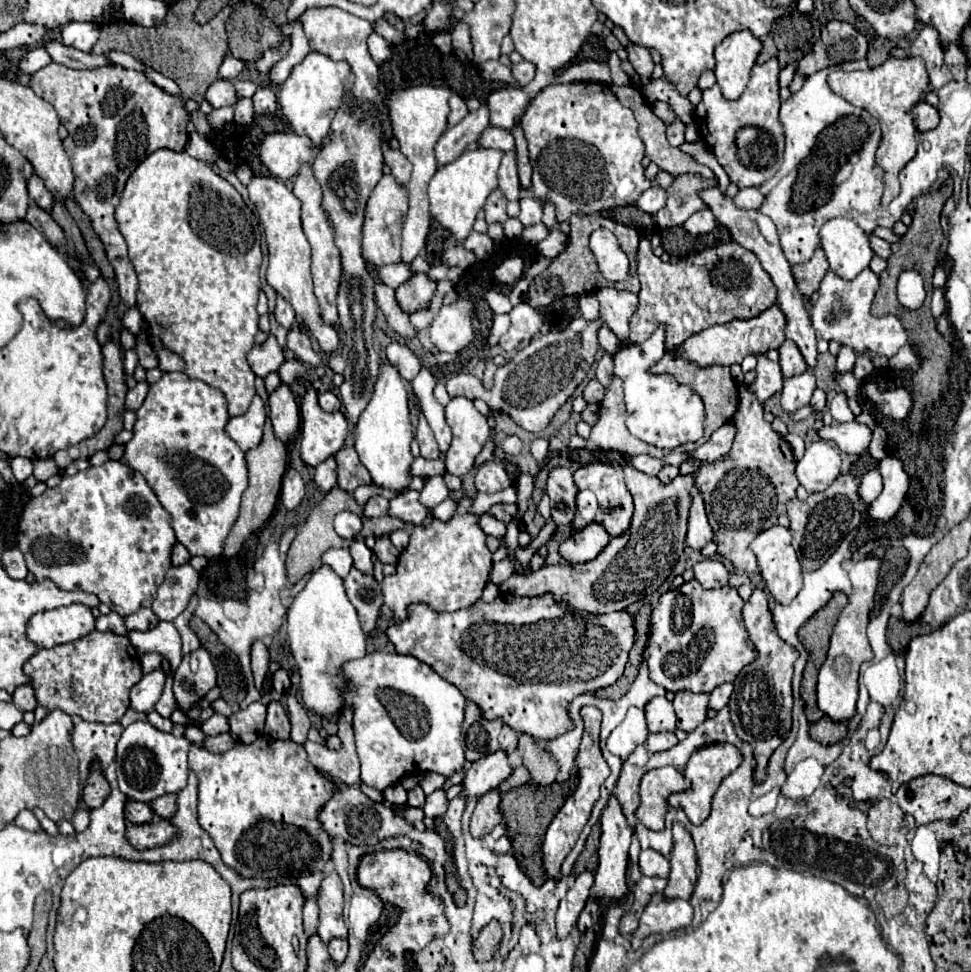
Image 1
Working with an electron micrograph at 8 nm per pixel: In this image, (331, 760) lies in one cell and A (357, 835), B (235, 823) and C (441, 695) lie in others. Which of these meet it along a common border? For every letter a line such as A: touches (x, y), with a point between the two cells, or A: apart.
A: touches (349, 785)
B: touches (317, 768)
C: touches (354, 741)

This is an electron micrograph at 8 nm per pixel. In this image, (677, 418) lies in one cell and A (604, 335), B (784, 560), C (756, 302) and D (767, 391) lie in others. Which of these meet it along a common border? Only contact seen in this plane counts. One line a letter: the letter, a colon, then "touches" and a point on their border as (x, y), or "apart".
A: touches (618, 350)
B: apart
C: touches (650, 336)
D: apart

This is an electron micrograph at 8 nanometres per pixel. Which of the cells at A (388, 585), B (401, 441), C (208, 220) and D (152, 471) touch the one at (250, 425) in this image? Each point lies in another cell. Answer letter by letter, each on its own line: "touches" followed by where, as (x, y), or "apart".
A: apart
B: apart
C: touches (246, 410)
D: touches (231, 438)

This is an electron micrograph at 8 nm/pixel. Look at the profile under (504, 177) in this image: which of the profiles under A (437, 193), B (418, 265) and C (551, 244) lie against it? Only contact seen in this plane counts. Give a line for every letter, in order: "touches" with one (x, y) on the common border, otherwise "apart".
A: touches (497, 170)
B: apart
C: apart

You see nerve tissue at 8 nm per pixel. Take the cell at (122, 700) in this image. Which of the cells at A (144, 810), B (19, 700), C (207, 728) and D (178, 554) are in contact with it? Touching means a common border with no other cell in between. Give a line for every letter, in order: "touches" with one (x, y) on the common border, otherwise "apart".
A: apart
B: touches (34, 693)
C: apart
D: apart

